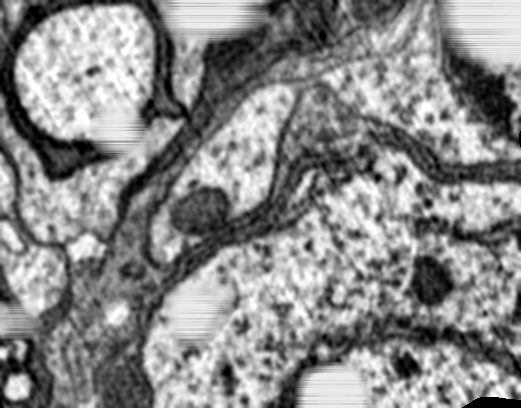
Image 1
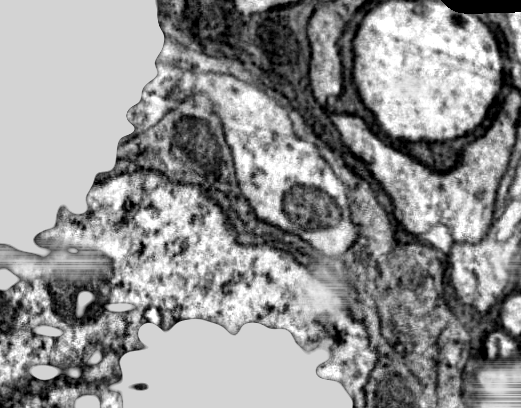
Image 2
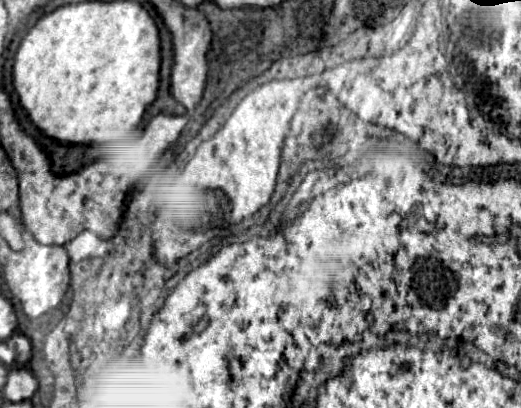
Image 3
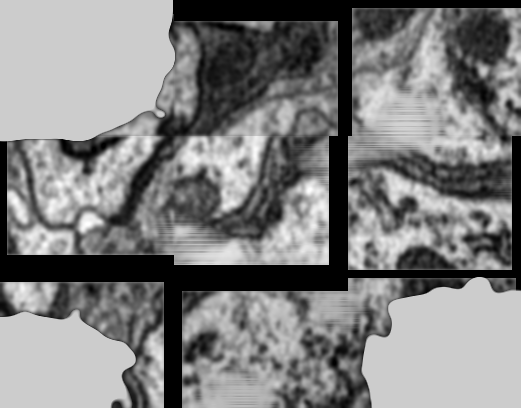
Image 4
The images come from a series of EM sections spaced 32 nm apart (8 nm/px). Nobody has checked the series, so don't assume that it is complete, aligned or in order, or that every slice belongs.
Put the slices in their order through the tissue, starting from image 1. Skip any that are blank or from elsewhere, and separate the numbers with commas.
1, 3, 4, 2

